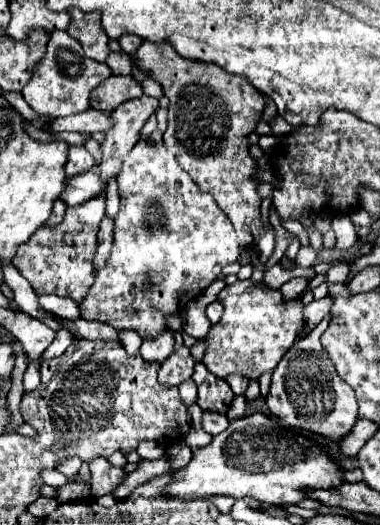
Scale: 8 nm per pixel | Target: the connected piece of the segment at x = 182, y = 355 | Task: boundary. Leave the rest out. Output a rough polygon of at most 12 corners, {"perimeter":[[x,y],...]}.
{"perimeter":[[181,347],[161,363],[159,381],[179,387],[191,379],[195,361]]}

